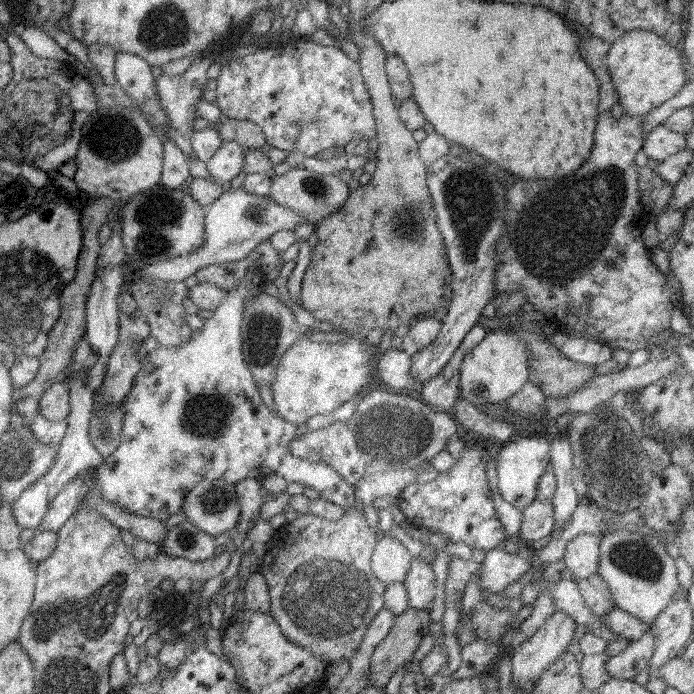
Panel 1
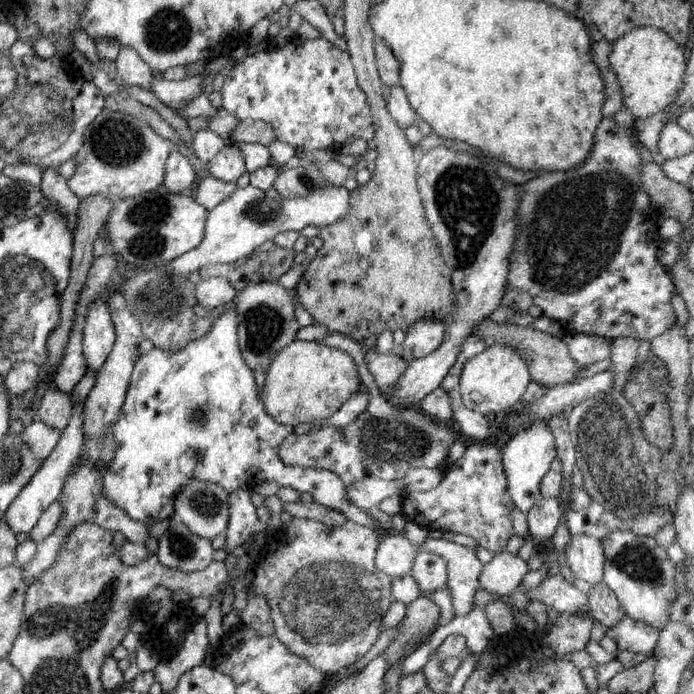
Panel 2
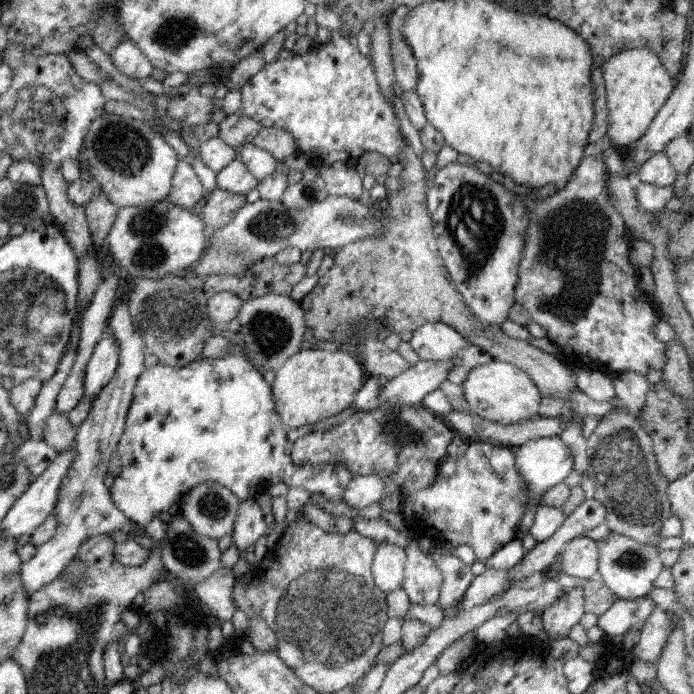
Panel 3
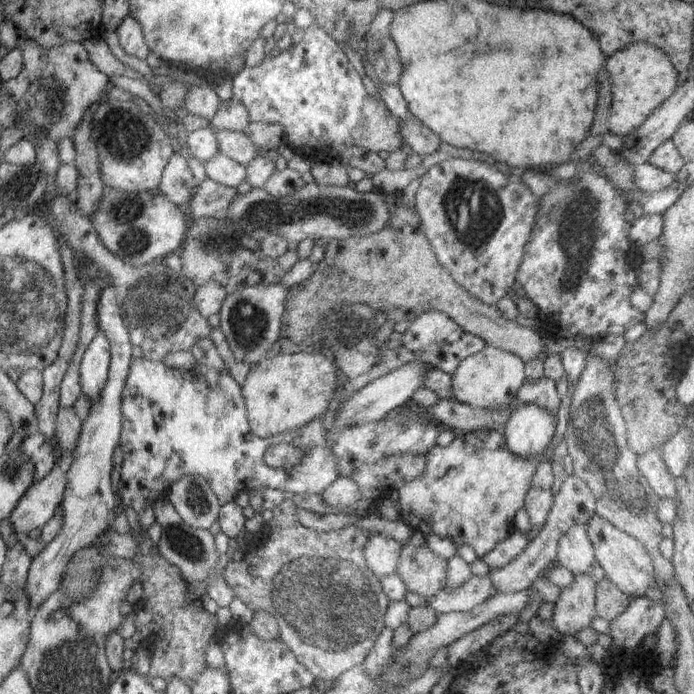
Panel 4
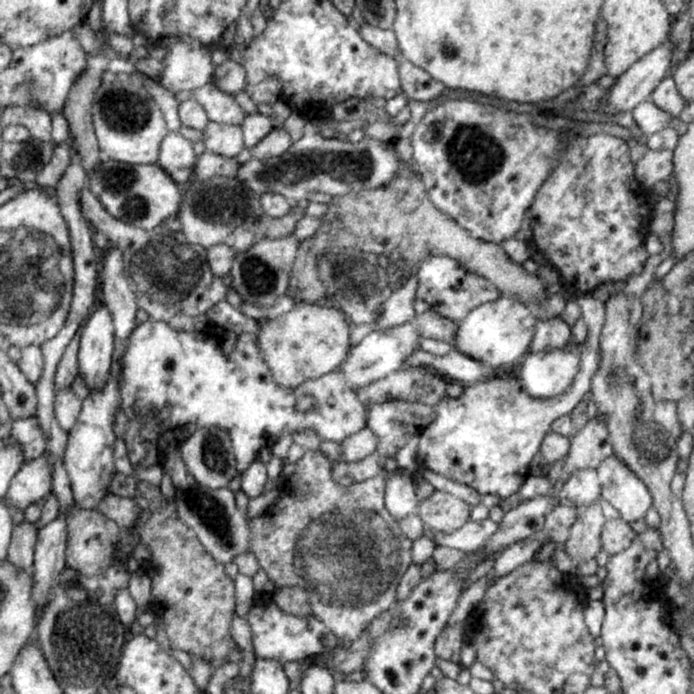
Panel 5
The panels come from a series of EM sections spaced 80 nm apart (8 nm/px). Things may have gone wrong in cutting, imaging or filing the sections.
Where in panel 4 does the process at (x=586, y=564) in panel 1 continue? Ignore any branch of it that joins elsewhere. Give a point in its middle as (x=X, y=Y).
(x=577, y=553)

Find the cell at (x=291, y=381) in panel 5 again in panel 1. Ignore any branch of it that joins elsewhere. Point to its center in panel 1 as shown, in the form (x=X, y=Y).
(x=313, y=378)

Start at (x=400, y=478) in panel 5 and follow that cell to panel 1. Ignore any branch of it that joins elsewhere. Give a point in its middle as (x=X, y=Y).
(x=390, y=562)

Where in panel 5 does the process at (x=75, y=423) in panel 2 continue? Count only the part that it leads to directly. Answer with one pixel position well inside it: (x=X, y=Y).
(x=34, y=482)

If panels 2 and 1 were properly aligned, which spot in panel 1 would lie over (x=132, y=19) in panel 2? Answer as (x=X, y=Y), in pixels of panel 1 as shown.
(x=127, y=18)

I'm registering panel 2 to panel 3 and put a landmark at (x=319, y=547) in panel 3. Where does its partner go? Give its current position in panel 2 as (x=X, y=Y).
(x=315, y=540)

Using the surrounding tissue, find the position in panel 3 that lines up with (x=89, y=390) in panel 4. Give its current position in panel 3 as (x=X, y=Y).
(x=84, y=404)

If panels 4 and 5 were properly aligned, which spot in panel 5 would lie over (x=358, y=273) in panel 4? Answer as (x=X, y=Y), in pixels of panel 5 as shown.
(x=359, y=224)

